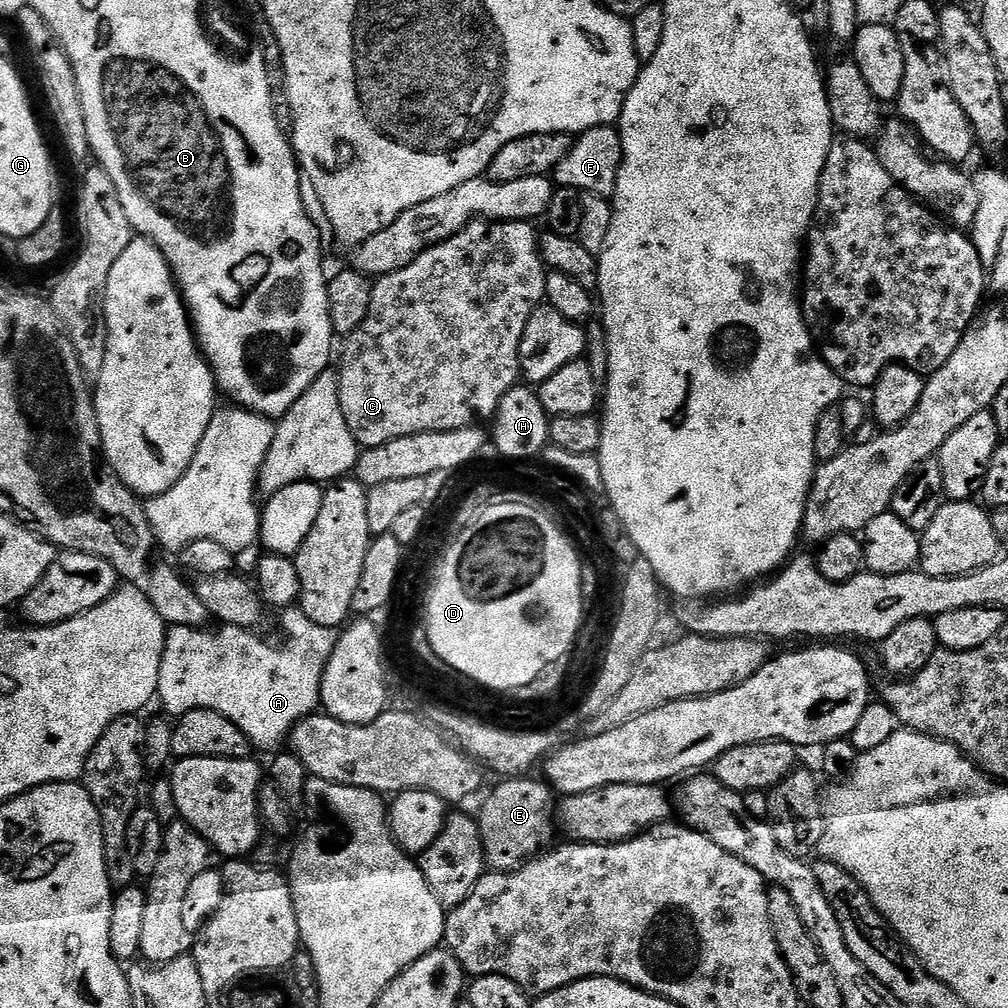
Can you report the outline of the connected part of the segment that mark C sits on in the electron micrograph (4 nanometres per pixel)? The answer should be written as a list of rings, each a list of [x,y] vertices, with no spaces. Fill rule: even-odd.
[[[475,220],[446,243],[427,248],[421,256],[414,258],[414,262],[410,262],[410,266],[379,277],[373,283],[370,310],[366,318],[362,318],[358,330],[354,330],[343,341],[344,353],[340,356],[340,368],[338,367],[338,398],[342,402],[342,414],[346,414],[346,426],[350,426],[350,434],[354,434],[361,449],[382,446],[386,442],[394,442],[394,438],[406,438],[406,434],[449,432],[467,428],[475,425],[477,421],[488,422],[495,417],[504,395],[511,388],[517,387],[521,379],[520,343],[526,330],[526,322],[530,322],[530,314],[546,300],[544,291],[548,272],[544,267],[543,258],[540,257],[537,229],[532,228],[535,227],[523,220]]]

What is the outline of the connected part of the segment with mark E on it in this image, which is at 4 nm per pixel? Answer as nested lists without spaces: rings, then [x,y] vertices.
[[[504,778],[500,785],[484,800],[484,805],[478,811],[480,833],[484,843],[484,859],[489,869],[498,872],[510,872],[514,868],[539,856],[553,843],[552,835],[558,832],[558,796],[551,784],[543,779],[528,780],[532,778]]]

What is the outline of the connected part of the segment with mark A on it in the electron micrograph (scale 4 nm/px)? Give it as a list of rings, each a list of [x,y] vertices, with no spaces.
[[[298,606],[287,609],[281,616],[284,616],[280,620],[284,627],[284,641],[281,644],[271,644],[256,636],[260,634],[255,631],[229,624],[217,627],[217,632],[208,632],[207,627],[169,627],[164,638],[162,666],[156,687],[159,703],[164,703],[165,710],[169,712],[165,713],[169,717],[179,718],[190,710],[214,710],[230,718],[230,722],[234,722],[234,726],[246,734],[253,749],[279,749],[279,744],[289,739],[292,727],[320,708],[320,679],[338,635],[337,629],[310,622],[310,618],[306,618]]]

